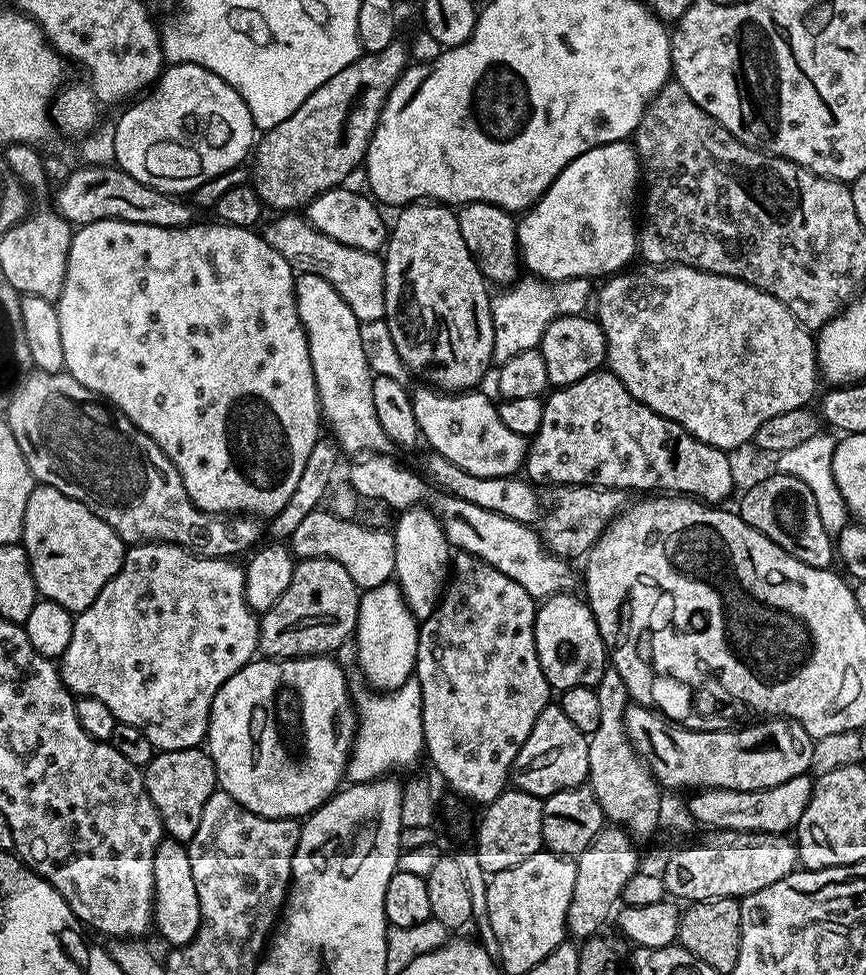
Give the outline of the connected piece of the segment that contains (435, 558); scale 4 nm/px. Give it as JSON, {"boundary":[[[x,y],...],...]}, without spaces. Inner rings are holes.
{"boundary":[[[424,506],[407,508],[399,513],[400,518],[393,527],[395,538],[395,579],[403,590],[404,601],[417,621],[424,621],[430,616],[443,597],[443,589],[450,574],[450,561],[452,558],[451,544],[445,537],[440,520],[434,512]]]}

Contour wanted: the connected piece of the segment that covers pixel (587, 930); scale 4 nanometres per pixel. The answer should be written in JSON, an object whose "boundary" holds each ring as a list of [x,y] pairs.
{"boundary":[[[605,826],[596,835],[594,842],[590,842],[587,850],[575,857],[574,894],[568,911],[568,932],[571,935],[579,938],[597,935],[601,931],[600,927],[607,922],[608,915],[613,915],[614,909],[621,903],[626,882],[630,882],[630,878],[641,867],[635,846],[633,837],[623,828]]]}

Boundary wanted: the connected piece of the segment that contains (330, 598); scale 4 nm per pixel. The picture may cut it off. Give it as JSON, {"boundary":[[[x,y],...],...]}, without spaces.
{"boundary":[[[325,556],[296,560],[290,586],[259,617],[259,655],[269,660],[293,660],[296,656],[336,654],[347,640],[349,643],[353,639],[361,595],[354,578],[346,574],[346,566]]]}

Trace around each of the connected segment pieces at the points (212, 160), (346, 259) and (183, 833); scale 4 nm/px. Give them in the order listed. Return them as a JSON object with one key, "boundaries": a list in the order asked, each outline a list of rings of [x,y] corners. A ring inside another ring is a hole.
{"boundaries":[[[[197,64],[165,67],[154,87],[132,103],[127,105],[129,108],[121,114],[120,121],[114,124],[115,163],[126,174],[138,178],[138,182],[163,192],[191,194],[195,188],[202,186],[202,182],[218,178],[218,174],[226,174],[231,168],[241,167],[247,156],[249,159],[258,136],[257,126],[250,118],[250,110],[246,110],[246,102],[242,102],[239,94],[222,82],[218,74]]],[[[280,214],[277,215],[280,216],[277,220],[270,221],[268,225],[265,223],[262,228],[265,242],[274,246],[274,250],[278,250],[278,254],[282,254],[282,258],[286,258],[293,273],[309,272],[318,274],[318,278],[326,278],[326,282],[330,282],[330,286],[334,286],[334,290],[338,290],[338,294],[342,294],[346,306],[350,306],[350,310],[354,310],[354,314],[360,321],[383,320],[384,307],[386,306],[383,259],[377,253],[358,250],[354,246],[346,246],[342,242],[322,234],[307,218],[298,215],[300,214]]],[[[203,747],[183,748],[169,752],[157,751],[149,764],[145,764],[144,789],[150,794],[150,802],[158,810],[165,833],[171,839],[187,842],[194,838],[198,822],[202,822],[202,810],[212,792],[217,791],[216,767]]]]}

